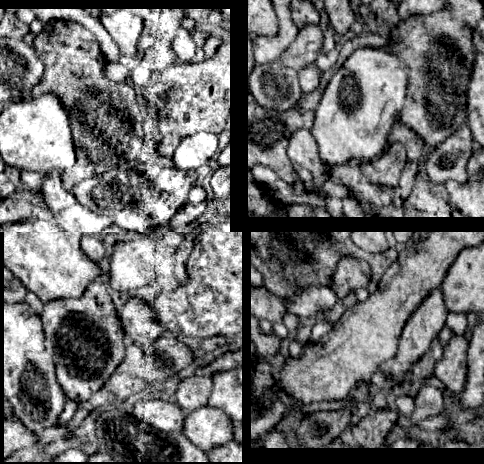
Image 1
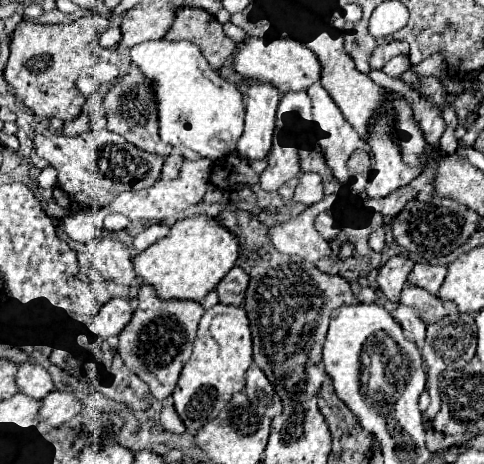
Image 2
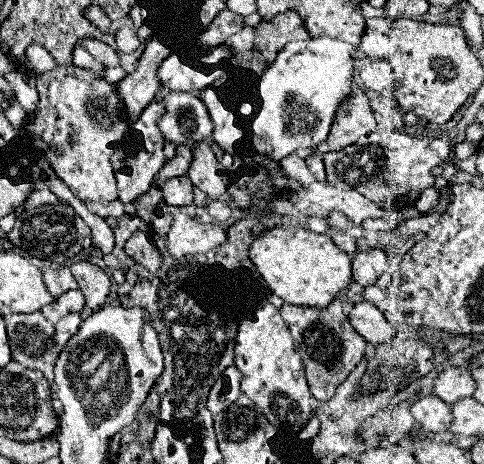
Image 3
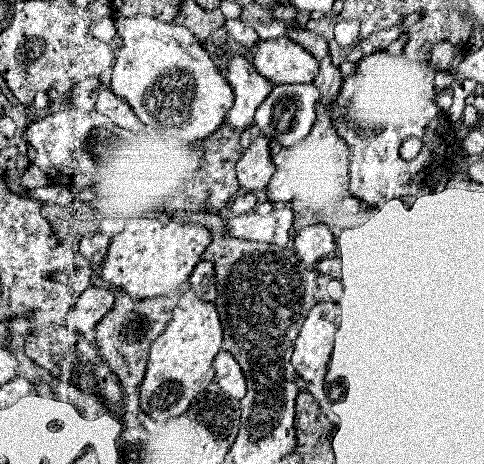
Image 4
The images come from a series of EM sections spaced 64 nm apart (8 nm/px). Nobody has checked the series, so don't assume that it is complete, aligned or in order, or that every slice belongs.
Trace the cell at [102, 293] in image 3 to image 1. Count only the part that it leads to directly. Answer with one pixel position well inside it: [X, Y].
[336, 6]

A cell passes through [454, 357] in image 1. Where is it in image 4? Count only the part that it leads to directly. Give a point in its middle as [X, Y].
[256, 169]

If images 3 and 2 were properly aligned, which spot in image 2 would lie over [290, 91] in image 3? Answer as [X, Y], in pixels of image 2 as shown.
[193, 91]

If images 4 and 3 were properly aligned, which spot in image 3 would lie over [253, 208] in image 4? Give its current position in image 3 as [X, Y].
[211, 219]

